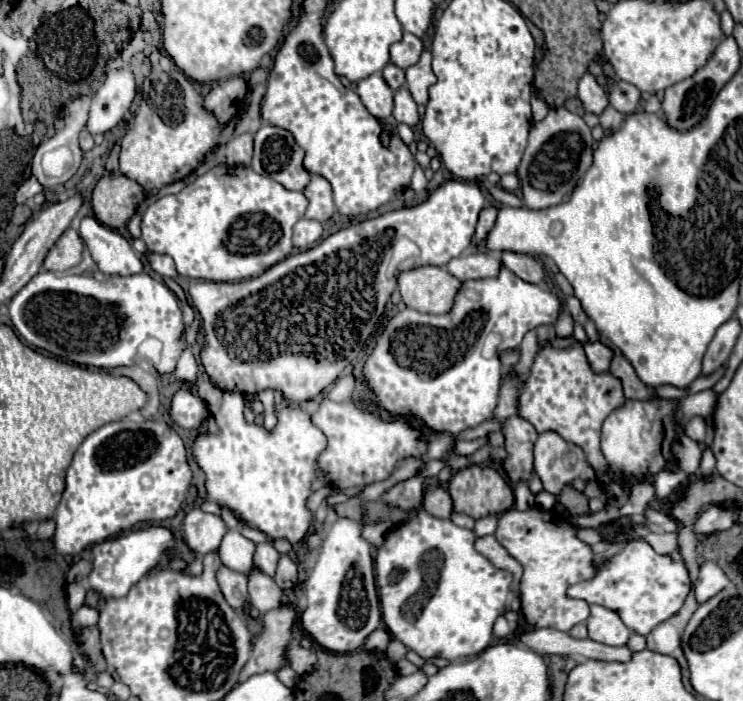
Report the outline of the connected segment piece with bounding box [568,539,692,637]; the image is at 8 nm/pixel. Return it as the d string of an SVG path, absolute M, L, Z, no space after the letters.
M630 539L620 553L604 559L596 567L592 579L572 585L568 589L568 597L616 611L630 631L646 637L658 623L674 617L682 609L690 587L692 583L684 561L674 561L672 555L656 553L646 541Z

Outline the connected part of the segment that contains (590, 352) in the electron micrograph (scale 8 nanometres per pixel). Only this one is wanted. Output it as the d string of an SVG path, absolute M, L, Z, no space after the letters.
M586 343L584 353L586 353L588 363L590 363L594 373L606 373L608 371L608 365L610 365L610 359L612 359L610 349L606 349L602 343Z

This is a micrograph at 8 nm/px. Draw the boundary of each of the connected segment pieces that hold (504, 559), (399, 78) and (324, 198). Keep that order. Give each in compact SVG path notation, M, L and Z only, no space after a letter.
M494 535L476 537L476 551L482 553L492 565L510 571L514 575L514 589L518 589L518 579L520 579L522 567L514 557L510 557L510 553L496 541Z
M388 63L388 65L384 67L382 75L384 75L386 83L388 83L388 85L390 85L394 91L406 83L406 77L404 77L404 69L400 69L400 67L398 67L398 65L394 65L394 63Z
M312 177L302 193L308 199L308 209L306 209L308 219L324 223L336 211L332 201L332 187L328 185L328 181L324 181L324 177Z

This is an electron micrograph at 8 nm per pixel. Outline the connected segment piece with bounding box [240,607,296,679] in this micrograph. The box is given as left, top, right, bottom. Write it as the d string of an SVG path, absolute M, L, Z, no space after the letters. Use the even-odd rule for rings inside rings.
M280 607L280 609L268 611L262 619L264 619L264 631L256 639L252 647L254 657L240 673L240 679L250 677L254 673L264 673L264 671L276 673L278 669L290 665L288 645L292 641L296 611L292 611L290 607ZM256 655L264 655L264 661Z

